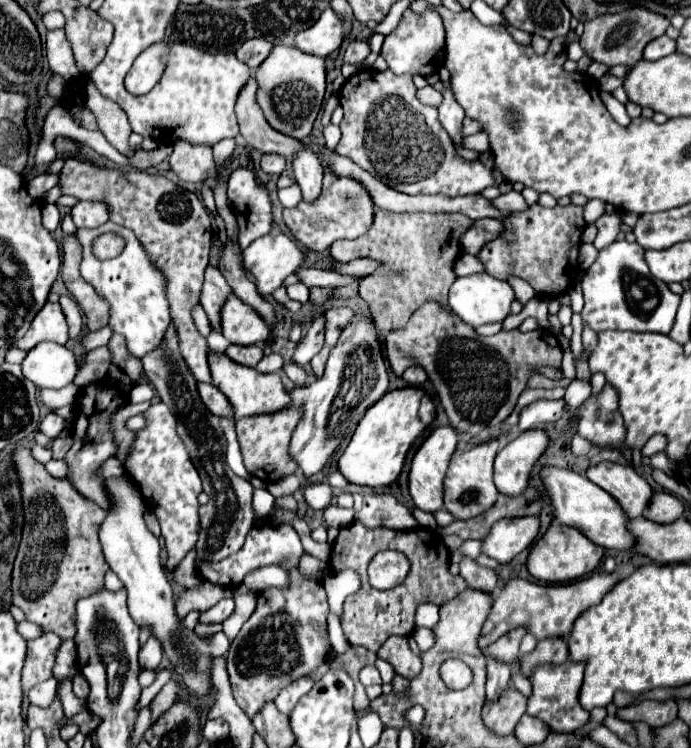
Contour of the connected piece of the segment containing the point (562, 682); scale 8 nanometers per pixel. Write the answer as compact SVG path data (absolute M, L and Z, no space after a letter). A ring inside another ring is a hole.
M564 662L560 666L538 666L532 676L532 696L528 698L528 714L544 720L551 731L576 732L588 722L588 712L578 704L578 690L582 684L584 664Z

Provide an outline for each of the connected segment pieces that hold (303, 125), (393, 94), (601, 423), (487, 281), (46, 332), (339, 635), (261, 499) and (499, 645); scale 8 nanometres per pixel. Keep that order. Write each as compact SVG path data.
M274 46L270 56L258 66L254 78L258 82L256 102L260 104L268 124L278 132L292 136L296 140L308 138L324 98L324 88L326 88L324 58L308 56L300 50L286 46Z
M374 68L358 70L344 82L338 100L344 108L344 120L336 152L348 156L390 188L404 194L464 196L494 186L490 168L458 156L448 132L438 122L438 108L418 100L412 76L396 76L390 70L378 72Z
M606 382L598 396L590 396L584 402L584 408L580 408L580 424L576 424L576 432L596 446L622 446L626 428L618 412L618 396L612 384Z
M486 272L464 276L464 278L456 278L456 282L450 288L450 296L448 296L448 304L454 310L454 314L462 322L470 324L472 328L478 328L478 326L488 324L488 322L504 320L510 314L512 300L514 300L514 290L510 288L510 284L504 282L504 280L488 276Z
M58 302L44 304L44 308L32 320L30 330L16 342L16 346L22 350L30 350L44 340L52 340L58 344L66 344L68 340L68 326Z
M331 610L328 612L328 634L333 650L337 654L343 654L351 646L345 637L339 618Z
M255 489L253 493L253 510L255 513L254 525L266 520L272 510L275 498L265 489Z
M524 628L510 630L500 640L496 640L494 644L488 646L488 656L492 656L492 658L496 658L496 660L512 666L514 660L520 656L520 640L524 638L524 634L526 634Z

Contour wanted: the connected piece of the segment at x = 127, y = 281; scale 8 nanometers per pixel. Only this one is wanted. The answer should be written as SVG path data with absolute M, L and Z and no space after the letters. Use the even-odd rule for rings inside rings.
M106 222L100 228L78 228L76 238L82 244L82 264L80 272L82 278L88 280L96 292L100 292L112 306L112 330L122 334L128 342L128 350L142 358L146 352L156 348L162 342L162 336L170 324L170 312L168 312L168 294L164 292L164 272L160 268L152 268L152 260L148 260L148 252L144 252L144 246L134 236L132 230L120 228L118 224ZM104 232L116 232L126 240L126 248L120 256L112 260L96 260L92 256L92 240L98 234Z

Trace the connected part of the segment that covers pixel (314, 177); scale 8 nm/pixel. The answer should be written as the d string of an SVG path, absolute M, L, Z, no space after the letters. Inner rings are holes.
M302 150L298 158L292 162L292 168L296 182L302 188L302 200L310 204L316 202L322 192L322 176L324 176L322 164L310 150Z

